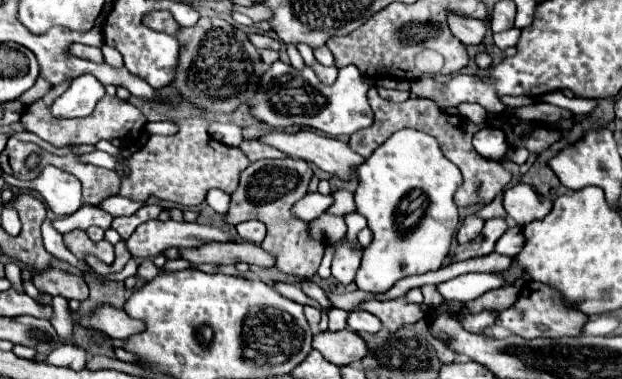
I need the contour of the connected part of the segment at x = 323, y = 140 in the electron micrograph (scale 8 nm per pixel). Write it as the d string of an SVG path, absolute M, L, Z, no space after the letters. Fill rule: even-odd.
M301 130L297 134L285 134L285 132L269 132L267 136L259 138L259 142L263 144L269 144L269 146L275 146L279 148L281 152L285 152L287 156L293 156L293 158L301 158L301 160L307 160L311 164L315 164L317 168L341 178L341 180L353 180L357 178L357 166L365 162L363 156L357 156L357 152L353 152L349 148L349 144L345 142L339 142L337 138L327 138L319 132L311 132L311 130Z

